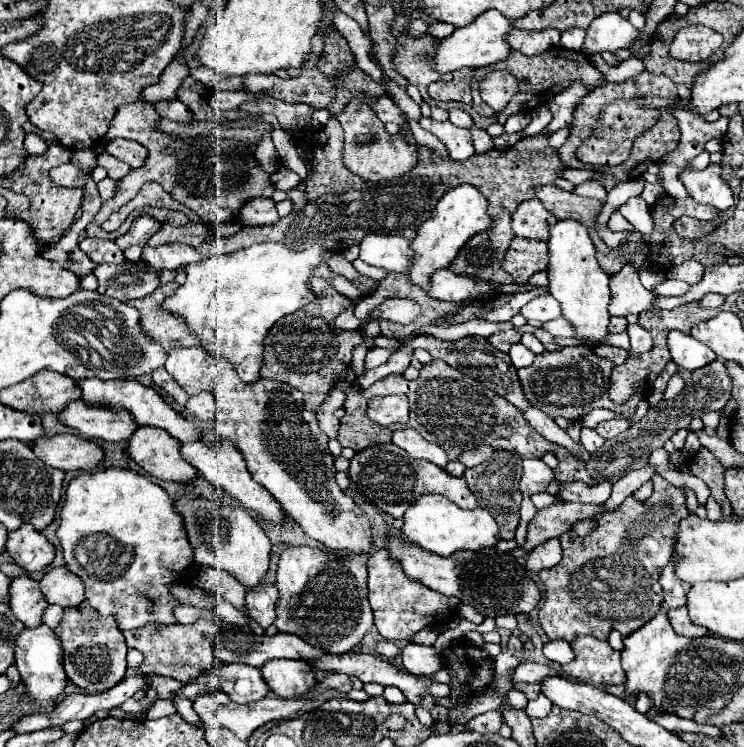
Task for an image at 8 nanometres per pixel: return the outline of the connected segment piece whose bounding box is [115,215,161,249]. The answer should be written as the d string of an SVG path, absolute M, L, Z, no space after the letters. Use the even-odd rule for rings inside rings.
M141 215L141 217L137 217L137 219L133 221L131 229L129 229L125 235L121 235L115 243L119 245L119 249L127 249L127 247L131 247L131 245L145 245L145 243L149 241L149 237L151 237L159 227L161 227L161 223L159 223L157 219L153 219L153 217L149 217L149 215Z

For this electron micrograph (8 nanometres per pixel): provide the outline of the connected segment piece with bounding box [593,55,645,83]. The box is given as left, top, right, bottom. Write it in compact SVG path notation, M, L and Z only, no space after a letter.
M597 55L597 57L593 59L593 63L595 63L595 67L605 75L605 79L607 79L609 83L623 83L623 81L635 77L637 73L641 73L641 71L645 69L645 67L643 67L643 61L637 59L637 57L629 57L627 61L611 67L611 65L607 65L607 63Z

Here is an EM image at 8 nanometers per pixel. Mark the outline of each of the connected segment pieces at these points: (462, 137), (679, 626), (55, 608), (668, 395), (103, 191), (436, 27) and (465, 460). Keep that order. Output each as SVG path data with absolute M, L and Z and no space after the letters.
M421 117L419 125L427 131L431 131L433 135L437 135L447 145L451 159L463 161L475 153L469 129L455 127L451 121L435 121L431 117Z
M679 607L679 609L669 609L669 621L673 625L673 629L679 633L679 635L687 635L687 637L705 637L709 631L691 623L691 619L687 617L687 609L685 607Z
M49 605L49 607L45 609L45 613L43 613L43 623L49 625L51 629L55 629L55 627L59 625L61 617L63 617L63 607L59 607L59 605Z
M679 372L676 373L671 377L667 388L664 393L663 400L671 400L674 399L685 387L685 382L683 378L680 376Z
M105 177L103 181L99 181L99 183L97 183L97 189L99 189L101 199L103 199L103 201L113 199L115 193L117 193L117 185L119 185L119 181L115 181L115 179L111 179L111 177Z
M433 23L433 25L429 27L429 33L431 33L433 37L439 37L439 39L449 37L453 31L455 31L455 27L453 27L451 23Z
M481 445L469 453L463 453L463 457L459 457L459 461L465 465L465 467L475 467L483 461L487 461L491 455L495 453L495 449L491 445Z

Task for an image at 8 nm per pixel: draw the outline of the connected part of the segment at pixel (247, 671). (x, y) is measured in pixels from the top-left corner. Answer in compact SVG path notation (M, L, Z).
M221 663L183 685L177 697L195 701L199 693L211 693L215 689L223 689L235 703L253 703L269 693L259 669L245 663Z

